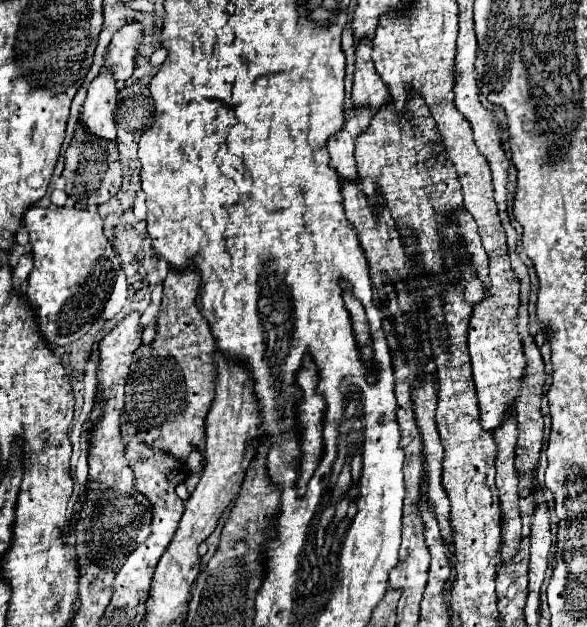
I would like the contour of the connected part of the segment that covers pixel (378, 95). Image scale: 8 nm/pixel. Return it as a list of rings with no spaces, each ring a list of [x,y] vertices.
[[[362,39],[356,45],[352,99],[354,99],[354,105],[368,105],[374,111],[378,111],[390,101],[386,83],[378,77],[374,63],[372,63],[370,39]]]

